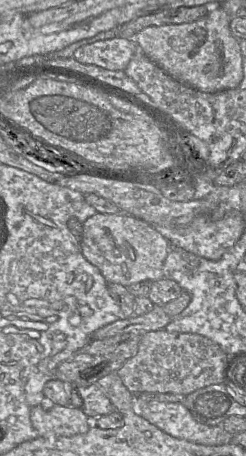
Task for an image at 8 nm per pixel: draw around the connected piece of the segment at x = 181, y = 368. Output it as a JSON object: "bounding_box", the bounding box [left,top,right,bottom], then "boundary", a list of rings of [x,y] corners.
{"bounding_box":[117,329,227,396],"boundary":[[[160,329],[141,336],[137,353],[125,361],[117,374],[134,395],[173,393],[187,396],[196,390],[220,384],[227,356],[218,344],[205,336]]]}

